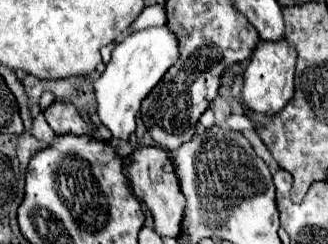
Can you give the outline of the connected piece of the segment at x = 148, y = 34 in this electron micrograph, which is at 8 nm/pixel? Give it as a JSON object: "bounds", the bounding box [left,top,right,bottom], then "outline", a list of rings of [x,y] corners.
{"bounds":[93,25,179,139],"outline":[[[167,25],[129,33],[115,47],[103,75],[93,85],[95,101],[97,101],[97,115],[101,123],[113,133],[115,139],[129,139],[129,135],[135,131],[135,115],[141,107],[141,101],[159,83],[159,79],[177,61],[177,57],[179,57],[177,37],[169,33]]]}

